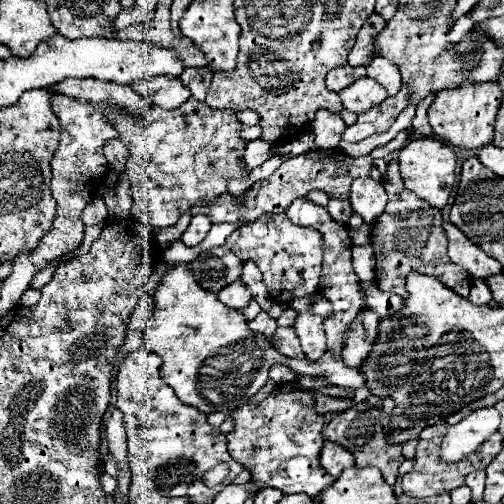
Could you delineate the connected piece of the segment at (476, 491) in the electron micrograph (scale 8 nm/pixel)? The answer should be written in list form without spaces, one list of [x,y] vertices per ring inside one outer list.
[[[482,470],[480,472],[470,472],[470,476],[466,476],[466,486],[472,490],[472,502],[480,502],[482,500],[484,480],[486,480],[486,474]]]

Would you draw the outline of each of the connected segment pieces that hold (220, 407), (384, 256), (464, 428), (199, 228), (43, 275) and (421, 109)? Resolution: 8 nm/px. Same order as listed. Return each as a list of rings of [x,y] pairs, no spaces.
[[[176,264],[166,272],[156,292],[154,326],[143,332],[146,348],[164,360],[162,378],[176,392],[182,404],[194,406],[204,414],[228,414],[248,402],[266,384],[272,364],[284,364],[294,372],[308,374],[312,378],[326,376],[330,384],[340,388],[364,386],[362,372],[346,366],[330,352],[326,352],[318,362],[282,356],[268,344],[266,336],[248,330],[248,322],[242,312],[226,308],[216,294],[200,288],[188,270],[188,264]]]
[[[397,159],[388,162],[383,185],[388,192],[388,206],[386,212],[378,216],[378,220],[374,220],[372,224],[372,248],[376,256],[378,288],[406,296],[406,292],[402,292],[404,280],[408,272],[414,270],[438,278],[442,284],[446,284],[450,290],[454,290],[460,296],[468,296],[472,276],[464,268],[452,264],[450,258],[446,256],[446,234],[442,232],[440,210],[430,208],[430,204],[422,202],[405,188]]]
[[[480,408],[470,416],[450,426],[440,444],[440,462],[452,464],[474,454],[496,430],[500,428],[500,416],[496,408]]]
[[[196,214],[196,216],[192,216],[190,226],[188,226],[186,232],[182,234],[182,242],[184,242],[186,246],[196,246],[196,244],[200,244],[200,242],[206,238],[210,226],[212,226],[212,222],[206,220],[204,214]]]
[[[56,262],[48,264],[48,268],[44,268],[42,272],[36,274],[36,278],[32,280],[32,288],[42,288],[44,284],[48,284],[52,280],[52,274],[54,274],[54,268],[56,268]]]
[[[428,94],[426,100],[422,100],[422,104],[418,104],[416,116],[414,116],[414,120],[412,120],[412,128],[414,128],[416,132],[420,132],[422,136],[430,136],[430,134],[432,134],[432,128],[430,128],[430,124],[428,124],[428,116],[426,116],[428,106],[432,104],[432,100],[434,100],[434,94]]]

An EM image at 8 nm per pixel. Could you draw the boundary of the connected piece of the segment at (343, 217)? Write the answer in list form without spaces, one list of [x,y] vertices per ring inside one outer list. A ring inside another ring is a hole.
[[[330,200],[328,202],[328,214],[332,216],[332,220],[340,222],[340,224],[348,224],[348,218],[352,214],[352,208],[350,208],[350,202],[348,200]]]

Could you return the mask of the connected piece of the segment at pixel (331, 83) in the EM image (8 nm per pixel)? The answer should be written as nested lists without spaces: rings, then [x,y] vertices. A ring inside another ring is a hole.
[[[342,66],[342,68],[336,68],[336,70],[330,70],[328,76],[326,76],[326,86],[331,91],[339,93],[344,88],[350,86],[357,78],[366,76],[365,66]]]

